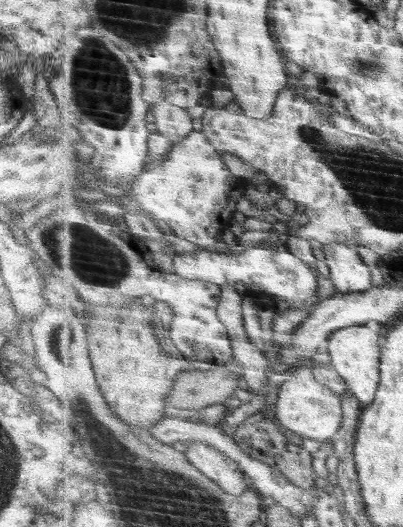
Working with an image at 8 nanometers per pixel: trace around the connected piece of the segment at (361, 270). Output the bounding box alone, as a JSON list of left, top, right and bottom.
[322,242,374,294]

